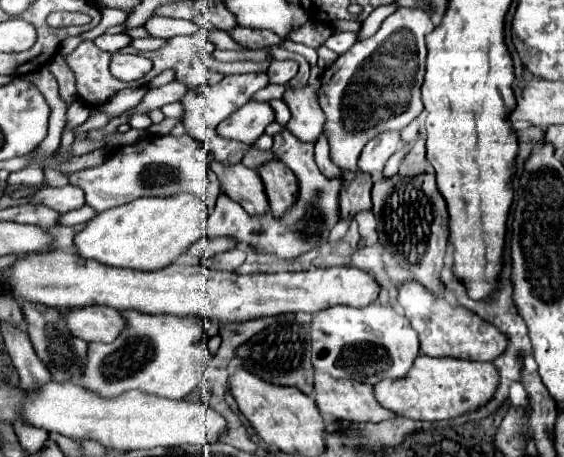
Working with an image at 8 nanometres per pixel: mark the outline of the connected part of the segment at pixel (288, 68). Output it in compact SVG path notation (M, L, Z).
M273 60L267 68L267 76L271 84L289 84L289 80L297 74L297 62L293 60Z

